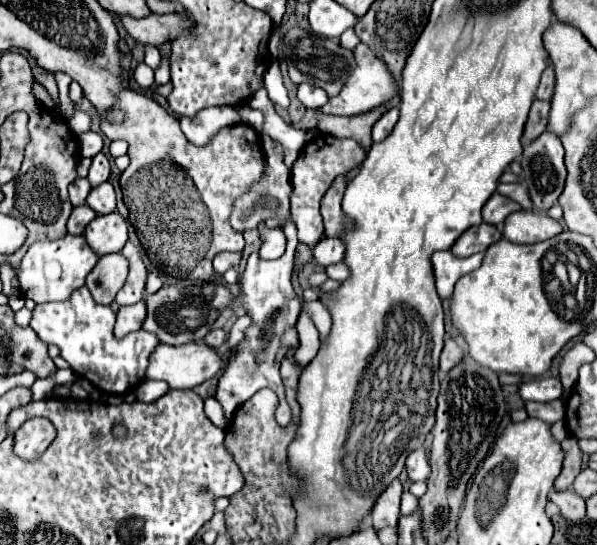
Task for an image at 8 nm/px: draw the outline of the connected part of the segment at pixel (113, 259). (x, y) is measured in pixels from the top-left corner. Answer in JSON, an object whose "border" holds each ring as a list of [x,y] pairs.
{"border":[[[109,253],[99,259],[97,267],[89,273],[87,287],[93,295],[93,299],[101,305],[109,305],[117,291],[125,285],[129,273],[129,261],[123,253]]]}

